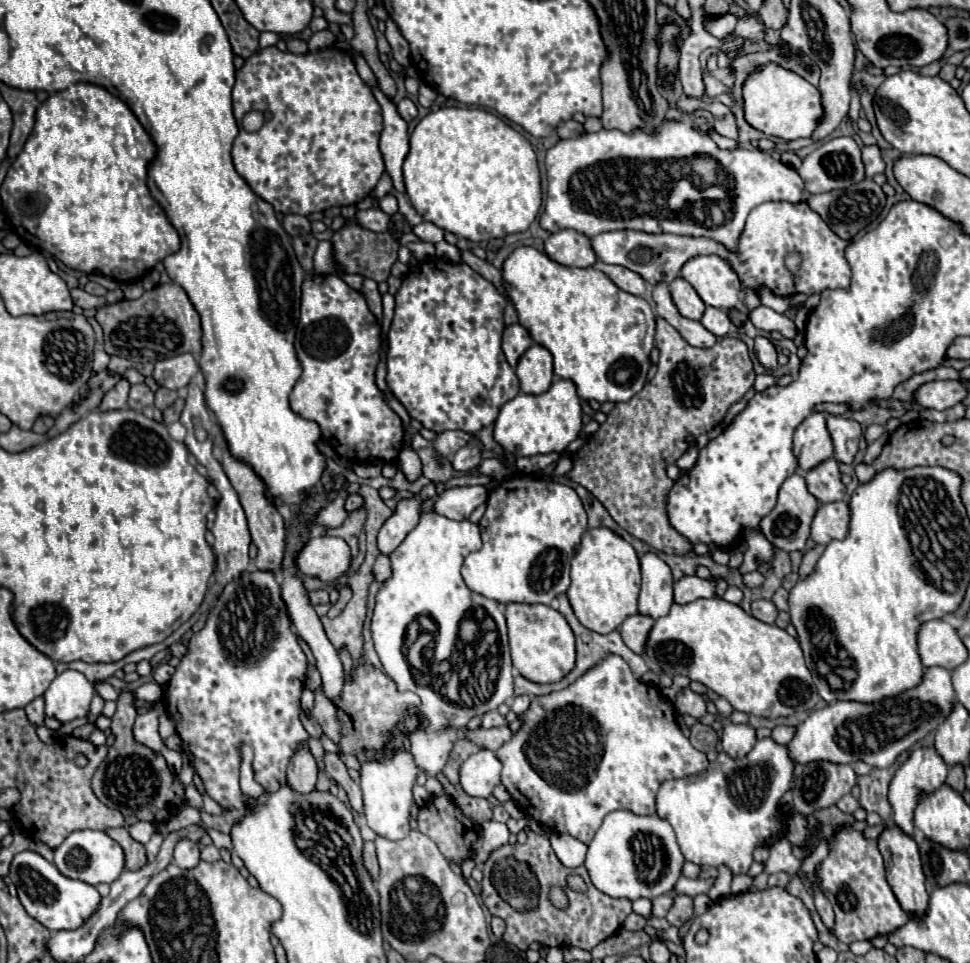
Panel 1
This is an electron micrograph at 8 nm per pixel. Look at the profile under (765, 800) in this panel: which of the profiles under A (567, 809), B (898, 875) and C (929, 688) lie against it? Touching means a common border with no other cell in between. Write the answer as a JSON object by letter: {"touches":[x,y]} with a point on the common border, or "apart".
{"A":{"touches":[673,779]},"B":"apart","C":{"touches":[790,754]}}

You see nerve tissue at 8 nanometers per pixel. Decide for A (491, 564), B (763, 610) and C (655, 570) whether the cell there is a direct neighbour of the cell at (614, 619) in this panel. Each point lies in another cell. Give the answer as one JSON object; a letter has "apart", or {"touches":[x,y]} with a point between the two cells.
{"A":{"touches":[572,557]},"B":"apart","C":{"touches":[641,581]}}

